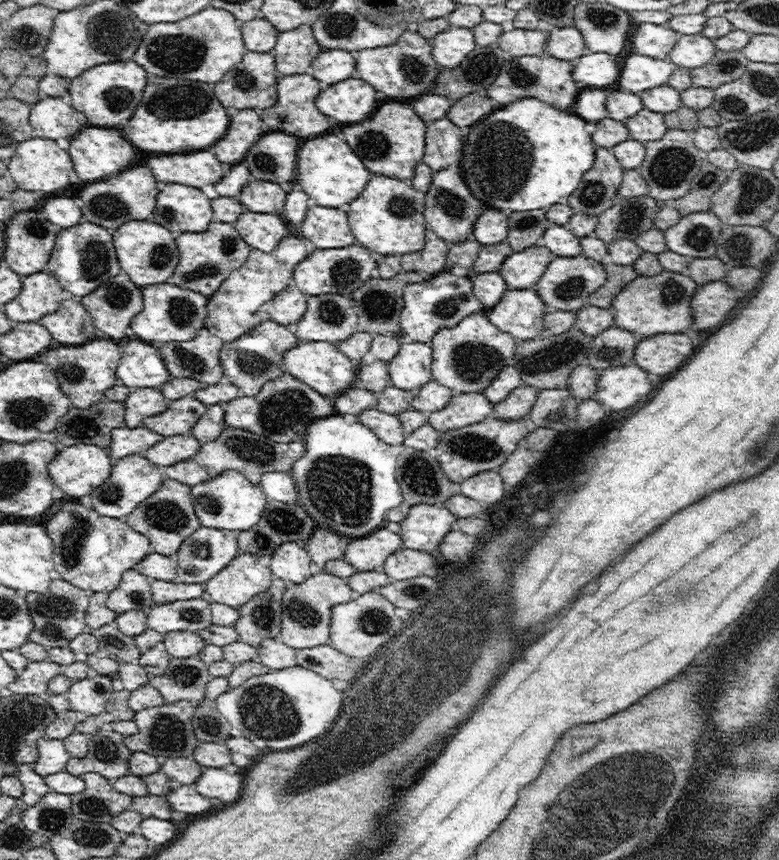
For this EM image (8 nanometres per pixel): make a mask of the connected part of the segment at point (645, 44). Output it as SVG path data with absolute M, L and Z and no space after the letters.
M650 22L640 23L632 38L633 53L666 59L681 35L672 30L669 22L660 25Z

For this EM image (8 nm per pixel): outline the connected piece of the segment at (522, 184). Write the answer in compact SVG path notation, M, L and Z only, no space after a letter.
M521 98L496 109L472 127L465 139L459 169L472 194L487 208L500 209L506 214L536 209L547 211L553 204L567 201L583 174L594 164L596 144L590 127L573 111L562 114L537 98Z

